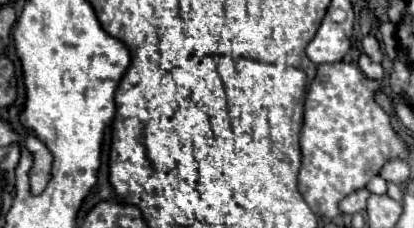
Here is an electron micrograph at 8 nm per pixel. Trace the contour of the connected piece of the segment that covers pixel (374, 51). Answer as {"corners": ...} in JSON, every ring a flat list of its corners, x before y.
{"corners":[[367,36,363,38,365,42,365,54,373,60,373,62,381,62,383,60,383,54,381,54,381,46,379,46,379,40,375,36]]}

